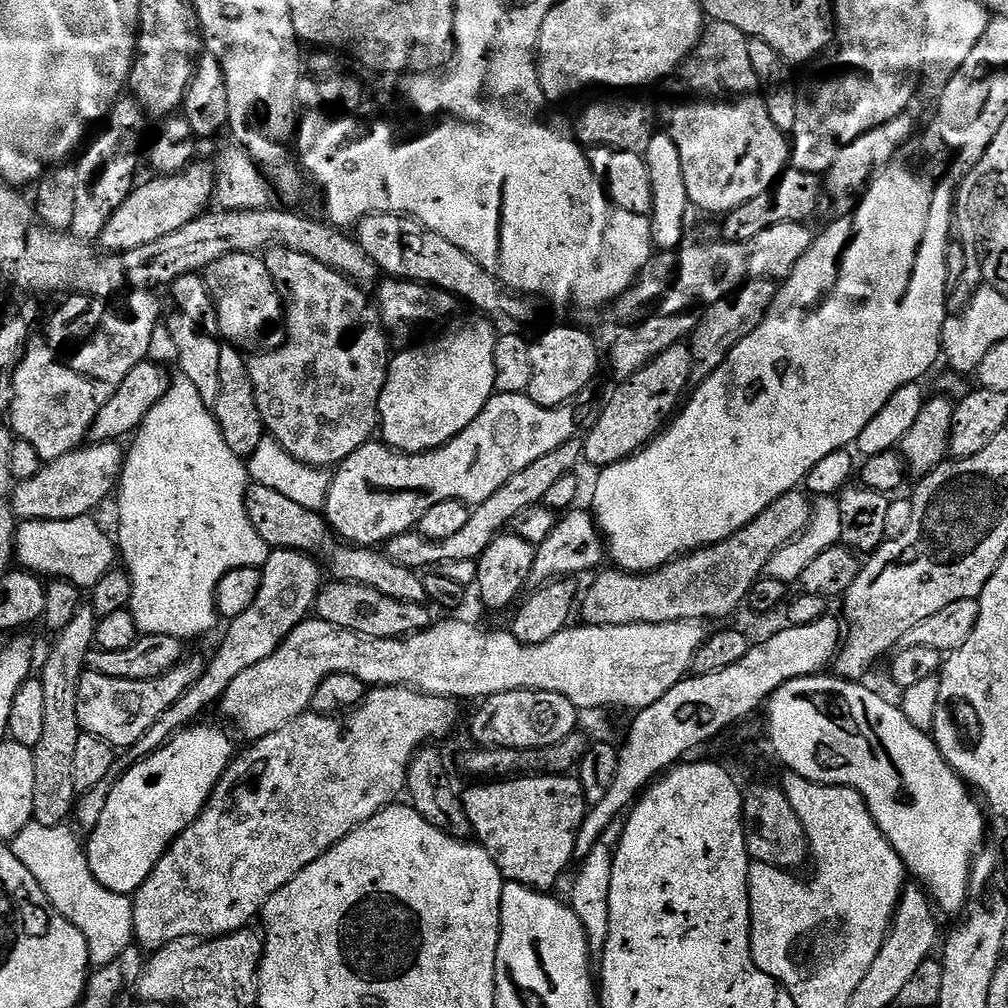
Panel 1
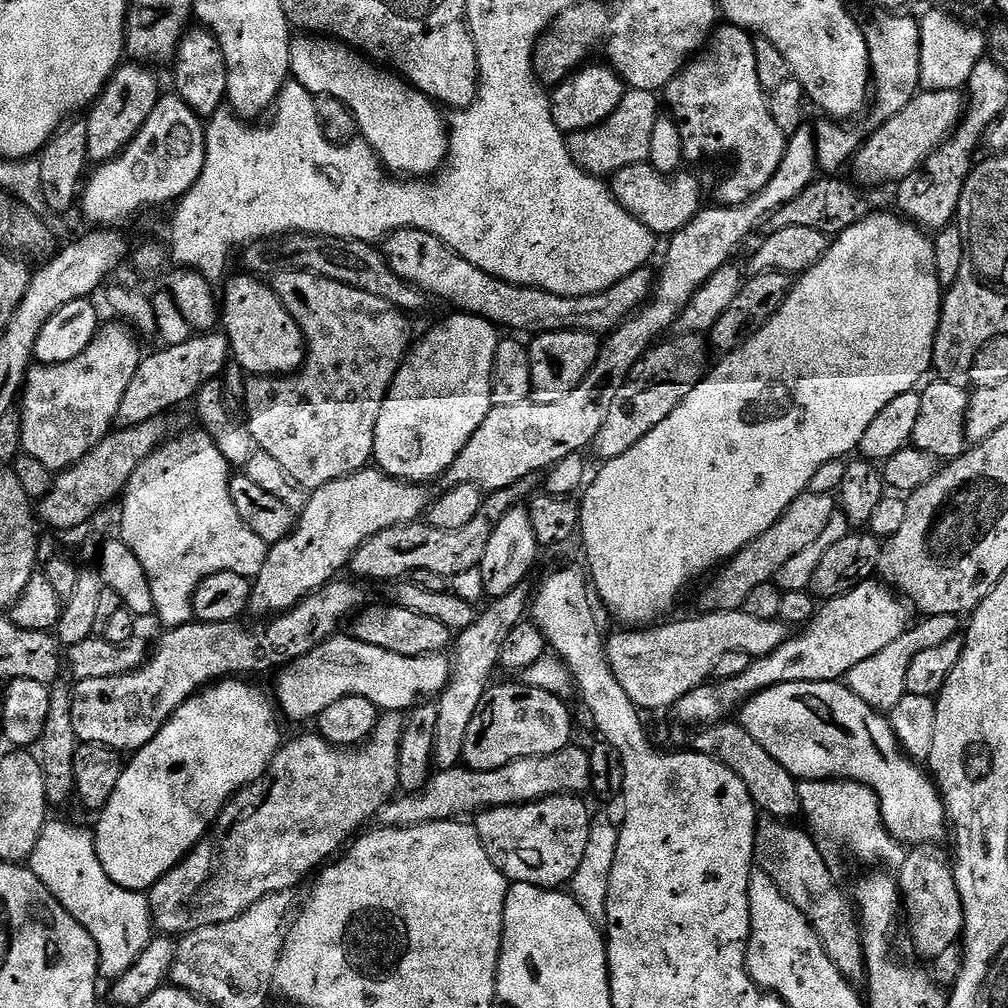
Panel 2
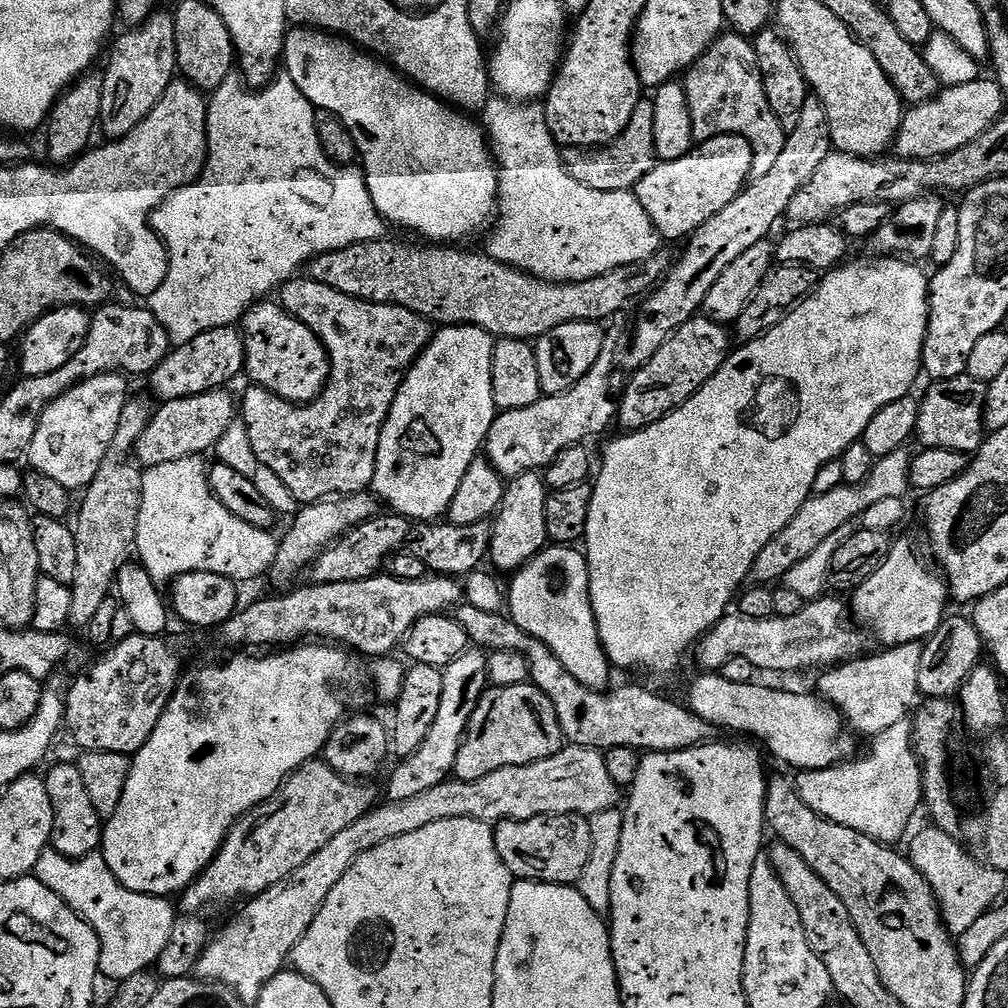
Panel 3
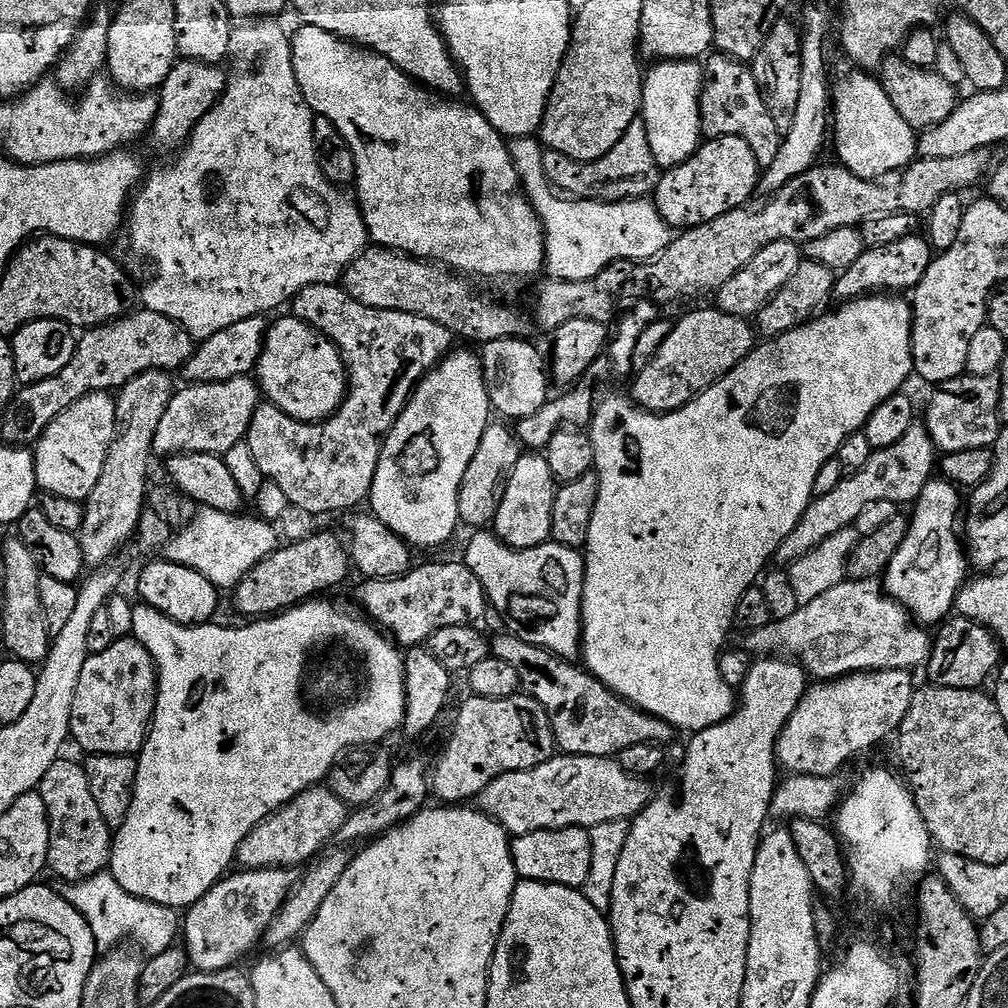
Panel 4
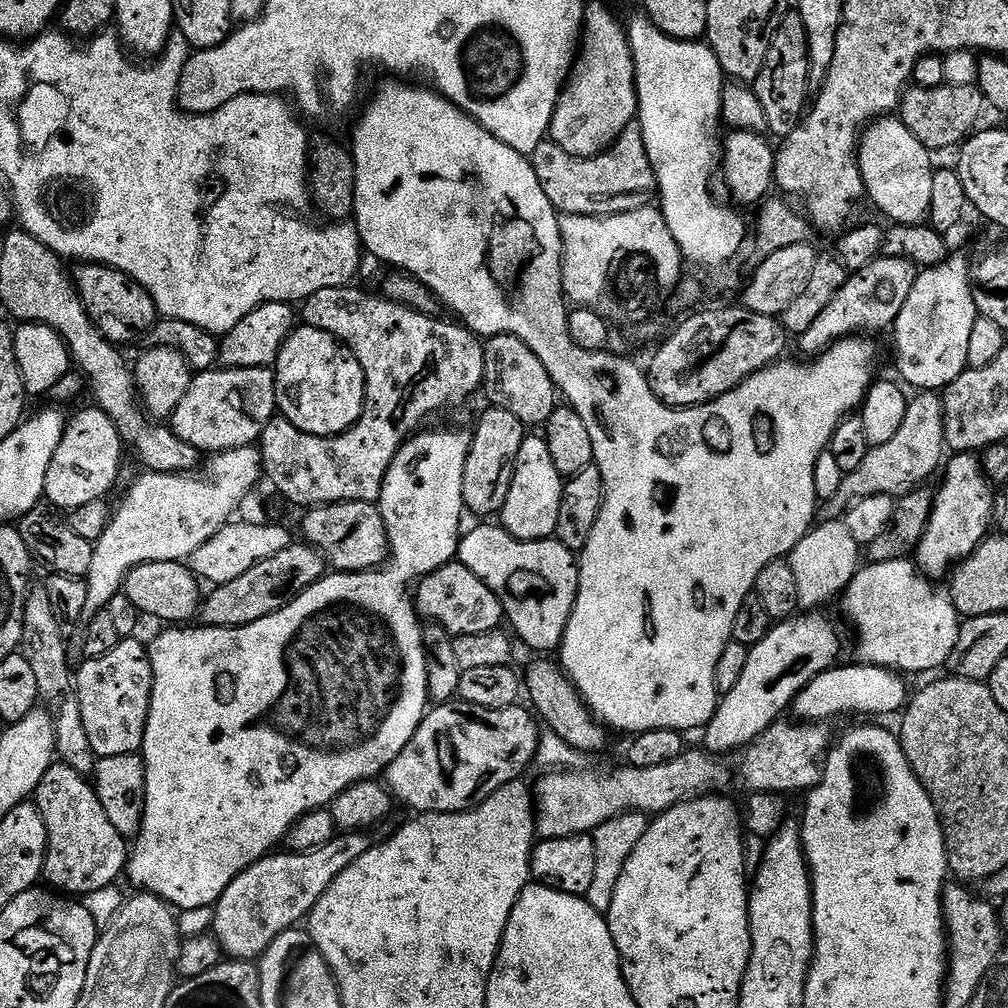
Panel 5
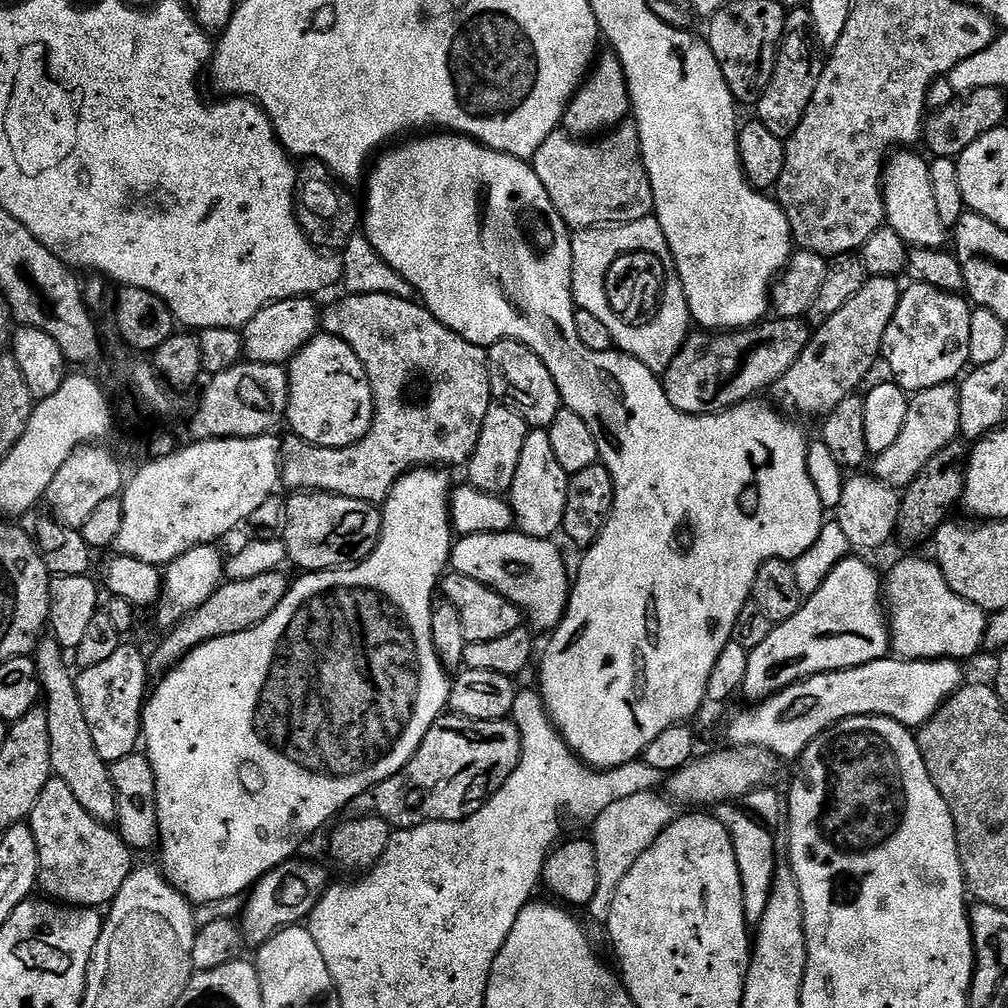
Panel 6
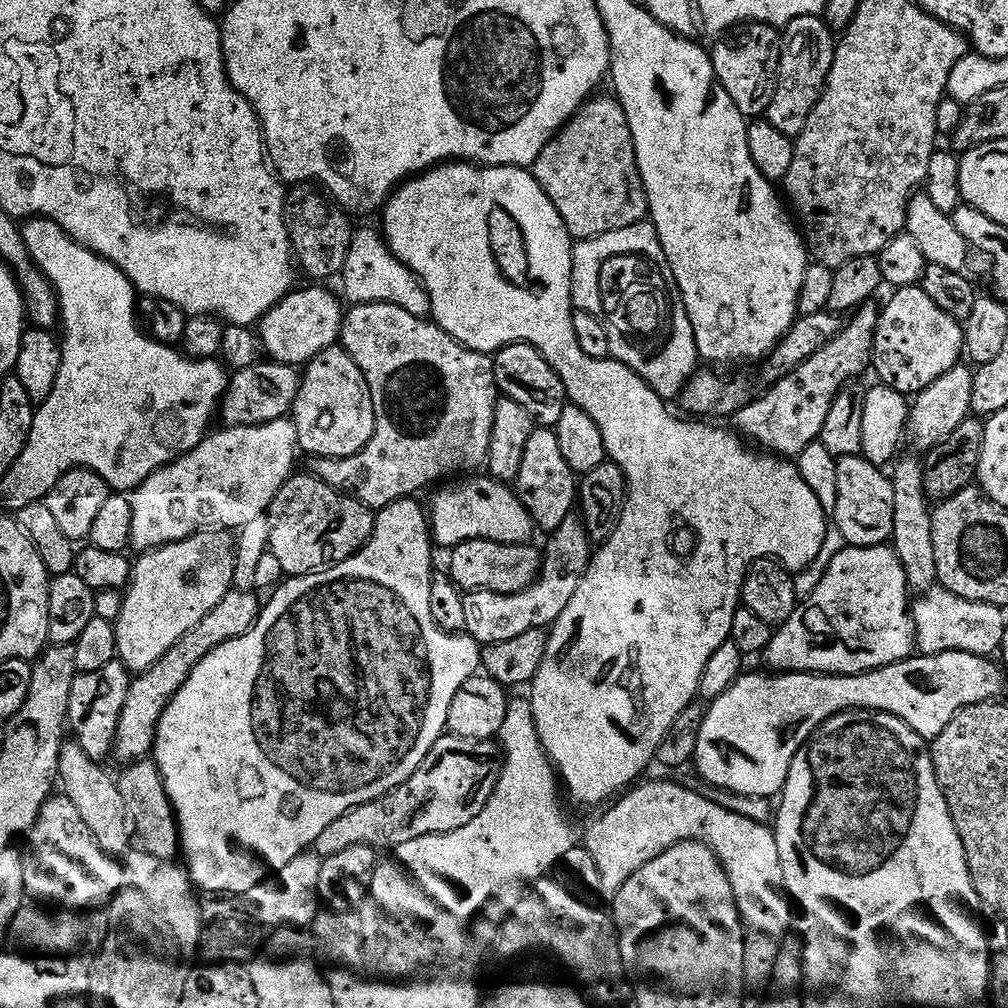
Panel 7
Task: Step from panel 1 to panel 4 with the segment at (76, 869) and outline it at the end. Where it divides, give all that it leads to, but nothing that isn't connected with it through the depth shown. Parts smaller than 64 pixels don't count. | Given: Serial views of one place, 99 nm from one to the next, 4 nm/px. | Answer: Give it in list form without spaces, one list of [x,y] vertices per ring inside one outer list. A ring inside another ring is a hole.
[[[105,870],[77,884],[61,883],[58,891],[66,898],[66,902],[70,902],[70,906],[74,906],[74,910],[78,910],[78,914],[82,914],[82,918],[86,918],[96,939],[97,953],[115,952],[123,945],[120,944],[123,940],[132,939],[140,944],[141,953],[148,952],[146,954],[153,957],[173,947],[181,935],[182,916],[177,909],[130,895],[122,890],[122,886],[118,886],[111,871]]]

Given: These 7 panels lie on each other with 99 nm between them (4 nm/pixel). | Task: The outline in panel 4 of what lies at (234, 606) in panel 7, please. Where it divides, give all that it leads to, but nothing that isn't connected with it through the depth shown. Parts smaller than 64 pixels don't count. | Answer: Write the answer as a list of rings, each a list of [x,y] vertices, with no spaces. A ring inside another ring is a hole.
[[[316,532],[297,544],[277,547],[236,585],[237,610],[248,616],[244,618],[267,618],[346,583],[350,573],[350,548],[341,537],[340,540],[332,532]]]

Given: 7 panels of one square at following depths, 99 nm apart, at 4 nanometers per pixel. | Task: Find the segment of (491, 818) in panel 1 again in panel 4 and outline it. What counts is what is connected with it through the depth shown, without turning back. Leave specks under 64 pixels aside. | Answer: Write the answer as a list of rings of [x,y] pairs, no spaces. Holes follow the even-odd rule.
[[[586,828],[562,830],[538,830],[534,834],[522,834],[512,840],[512,857],[520,880],[533,880],[543,884],[561,884],[567,888],[583,889],[590,878],[591,831]]]

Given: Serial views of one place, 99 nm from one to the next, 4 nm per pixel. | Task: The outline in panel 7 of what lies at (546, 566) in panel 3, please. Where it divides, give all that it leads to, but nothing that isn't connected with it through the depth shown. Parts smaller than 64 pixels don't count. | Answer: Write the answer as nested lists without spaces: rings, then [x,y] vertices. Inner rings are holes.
[[[466,540],[463,544],[451,549],[452,569],[450,575],[461,590],[479,590],[488,588],[492,592],[521,592],[524,588],[536,583],[540,574],[542,556],[539,551],[532,549],[531,543],[499,544],[493,540]]]

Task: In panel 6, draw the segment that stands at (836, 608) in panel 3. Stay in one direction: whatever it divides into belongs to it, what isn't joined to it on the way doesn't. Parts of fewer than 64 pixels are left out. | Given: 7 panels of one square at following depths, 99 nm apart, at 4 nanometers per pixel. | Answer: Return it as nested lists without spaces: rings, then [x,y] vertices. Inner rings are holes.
[[[908,556],[905,560],[900,560],[892,569],[889,570],[888,576],[886,572],[886,579],[882,584],[882,600],[886,605],[886,616],[890,621],[890,648],[899,659],[902,660],[954,660],[957,662],[965,662],[976,651],[981,651],[984,645],[984,635],[986,634],[986,626],[988,625],[988,616],[984,609],[974,606],[974,602],[966,602],[966,598],[962,598],[958,594],[954,594],[954,590],[950,590],[948,583],[944,581],[942,570],[936,565],[935,559],[928,558],[928,560],[919,560],[916,556]]]

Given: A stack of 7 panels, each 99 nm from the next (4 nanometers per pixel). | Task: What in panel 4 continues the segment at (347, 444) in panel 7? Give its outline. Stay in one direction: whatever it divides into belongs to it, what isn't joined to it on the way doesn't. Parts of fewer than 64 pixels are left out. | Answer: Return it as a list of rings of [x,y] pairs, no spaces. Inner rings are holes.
[[[291,314],[269,323],[262,358],[256,363],[254,376],[267,403],[307,424],[329,420],[348,395],[348,370],[334,342]]]

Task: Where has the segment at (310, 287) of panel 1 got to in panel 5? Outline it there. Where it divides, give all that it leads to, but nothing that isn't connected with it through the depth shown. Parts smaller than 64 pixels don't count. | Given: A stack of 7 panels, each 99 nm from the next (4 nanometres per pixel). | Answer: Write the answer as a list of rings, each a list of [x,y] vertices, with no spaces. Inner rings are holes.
[[[356,286],[318,290],[318,294],[303,301],[303,323],[330,334],[358,358],[364,375],[364,409],[355,426],[337,436],[311,436],[283,418],[269,422],[258,441],[262,472],[290,503],[301,504],[304,510],[346,502],[376,504],[386,474],[408,437],[421,431],[427,425],[424,423],[447,404],[460,404],[467,396],[481,391],[484,383],[481,337],[459,322],[447,324],[440,319],[415,312],[383,295],[359,292]]]

